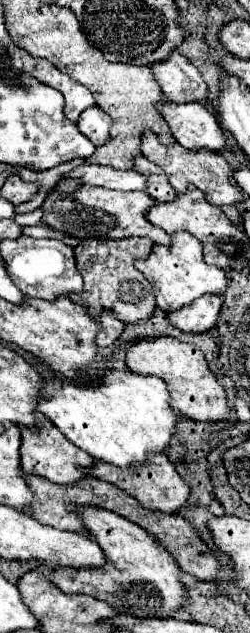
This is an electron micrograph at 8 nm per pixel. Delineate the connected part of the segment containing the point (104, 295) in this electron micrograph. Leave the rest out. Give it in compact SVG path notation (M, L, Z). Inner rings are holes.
M127 237L127 239L119 239L119 241L111 241L111 239L85 239L75 247L75 261L77 261L77 269L83 275L83 291L75 293L75 295L67 295L73 303L83 305L87 309L87 313L91 317L97 317L103 309L111 311L119 321L123 323L135 323L135 321L147 321L151 317L151 311L155 309L155 297L151 295L151 285L147 283L147 279L143 279L143 273L135 269L135 261L141 259L143 255L151 253L153 243L149 239L143 237Z

